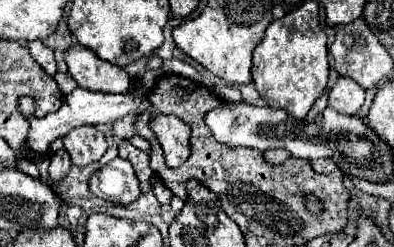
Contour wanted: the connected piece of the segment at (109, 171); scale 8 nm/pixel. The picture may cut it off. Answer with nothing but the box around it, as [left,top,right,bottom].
[90,158,140,204]

